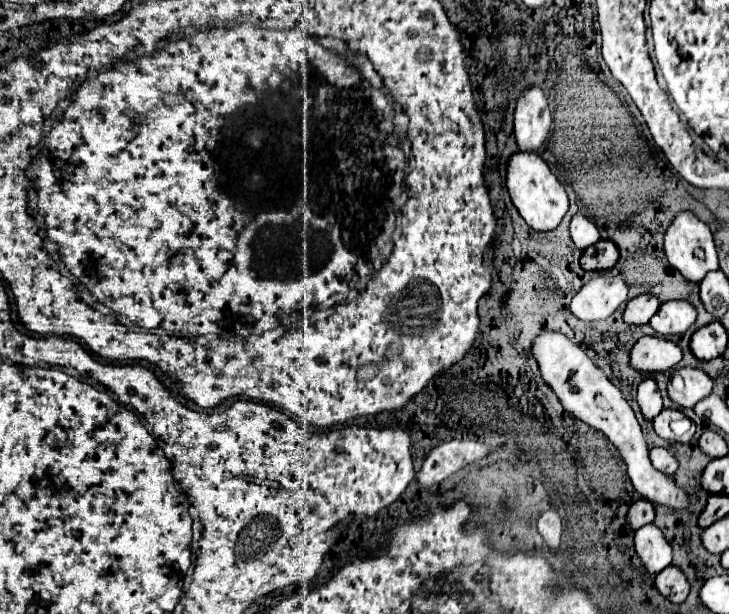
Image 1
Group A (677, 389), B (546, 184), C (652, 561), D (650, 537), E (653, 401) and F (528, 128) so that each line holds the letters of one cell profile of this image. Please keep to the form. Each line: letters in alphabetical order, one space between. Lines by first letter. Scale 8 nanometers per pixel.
A
B
C D
E
F

